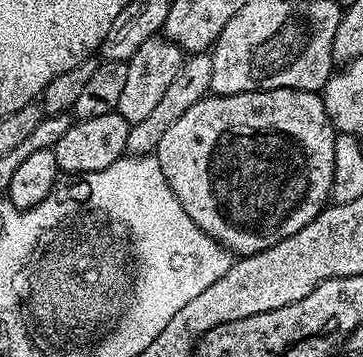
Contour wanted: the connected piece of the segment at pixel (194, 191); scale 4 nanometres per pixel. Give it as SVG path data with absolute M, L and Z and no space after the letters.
M279 87L269 91L243 91L237 95L209 93L194 105L190 105L190 109L186 109L186 113L182 113L182 117L178 117L178 121L174 121L174 125L170 125L170 129L166 129L166 133L162 133L154 154L174 197L178 199L182 209L186 209L190 221L194 221L194 225L198 225L198 229L205 231L216 243L221 243L233 256L241 257L270 249L278 241L282 241L286 237L298 233L298 229L310 225L310 221L314 221L314 217L318 217L318 213L324 210L332 194L336 136L337 132L328 120L328 114L324 109L323 98L315 91Z

